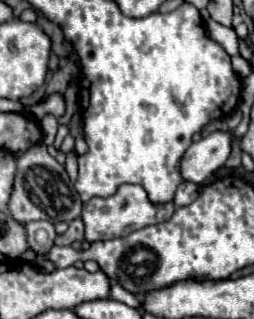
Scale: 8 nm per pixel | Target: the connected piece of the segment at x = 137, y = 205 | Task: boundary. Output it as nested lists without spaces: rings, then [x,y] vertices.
[[[121,185],[111,197],[93,197],[83,205],[83,223],[85,223],[85,239],[87,241],[103,241],[121,235],[129,235],[149,223],[161,223],[173,215],[175,205],[169,203],[153,203],[147,197],[147,191],[141,185]]]

